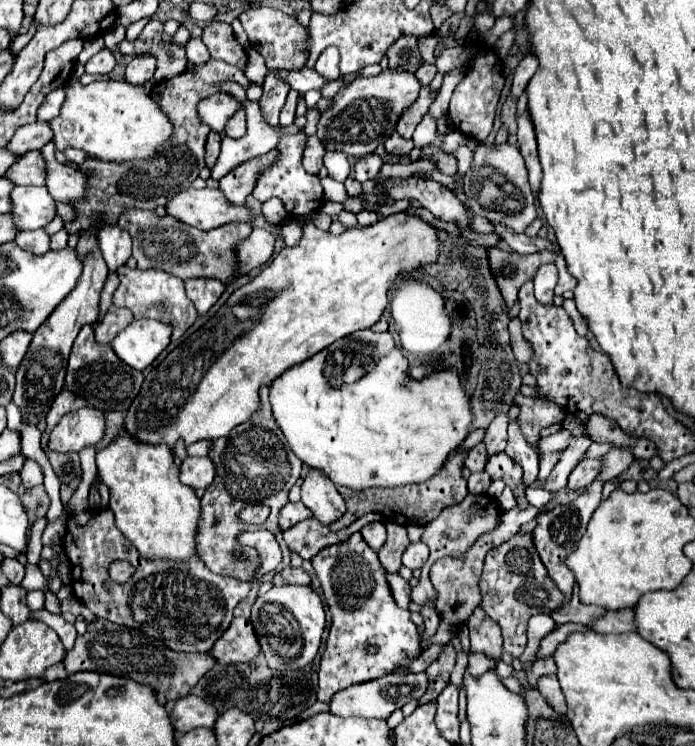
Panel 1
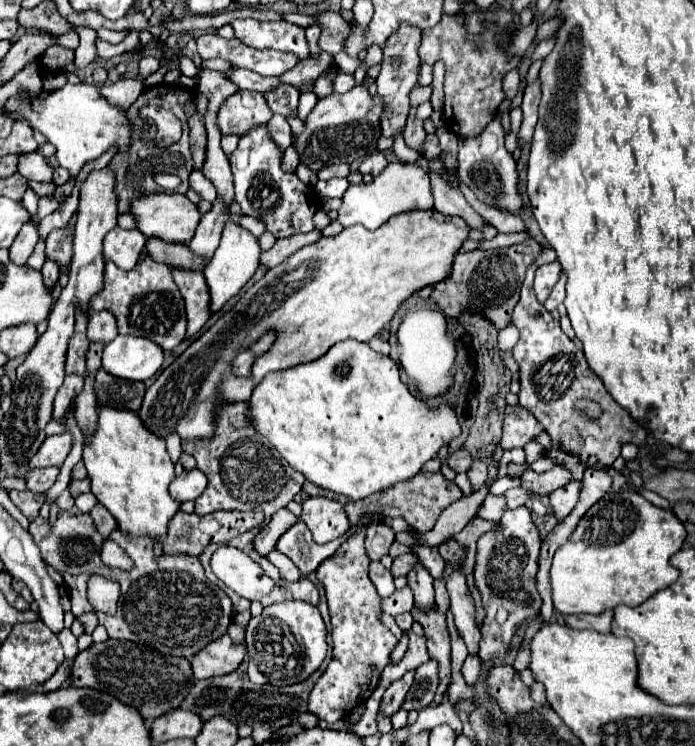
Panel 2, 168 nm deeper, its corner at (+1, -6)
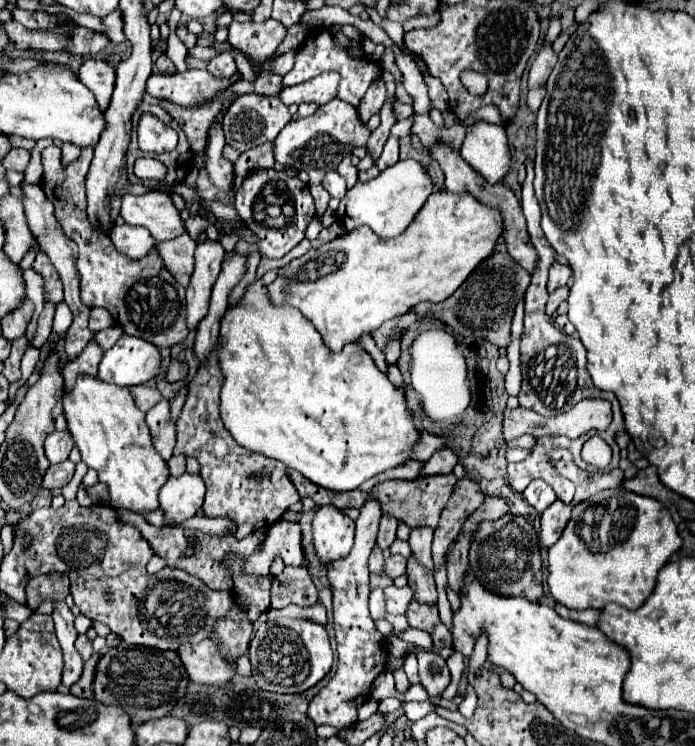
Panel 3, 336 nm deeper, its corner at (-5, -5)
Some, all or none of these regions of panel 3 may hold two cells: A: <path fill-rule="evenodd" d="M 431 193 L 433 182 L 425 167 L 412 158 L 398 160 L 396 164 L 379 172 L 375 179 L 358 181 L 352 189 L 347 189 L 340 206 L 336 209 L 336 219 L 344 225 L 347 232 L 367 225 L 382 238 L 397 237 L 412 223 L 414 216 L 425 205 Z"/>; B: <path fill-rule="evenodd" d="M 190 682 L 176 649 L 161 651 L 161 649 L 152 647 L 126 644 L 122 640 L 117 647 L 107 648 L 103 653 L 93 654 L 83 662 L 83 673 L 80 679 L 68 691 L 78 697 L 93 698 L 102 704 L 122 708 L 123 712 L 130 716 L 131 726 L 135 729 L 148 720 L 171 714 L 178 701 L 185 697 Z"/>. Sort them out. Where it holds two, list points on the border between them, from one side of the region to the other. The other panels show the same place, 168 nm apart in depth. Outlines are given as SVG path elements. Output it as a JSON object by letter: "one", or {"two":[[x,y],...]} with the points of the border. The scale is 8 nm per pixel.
{"A":"one","B":{"two":[[102,653],[95,664],[90,685],[93,697]]}}

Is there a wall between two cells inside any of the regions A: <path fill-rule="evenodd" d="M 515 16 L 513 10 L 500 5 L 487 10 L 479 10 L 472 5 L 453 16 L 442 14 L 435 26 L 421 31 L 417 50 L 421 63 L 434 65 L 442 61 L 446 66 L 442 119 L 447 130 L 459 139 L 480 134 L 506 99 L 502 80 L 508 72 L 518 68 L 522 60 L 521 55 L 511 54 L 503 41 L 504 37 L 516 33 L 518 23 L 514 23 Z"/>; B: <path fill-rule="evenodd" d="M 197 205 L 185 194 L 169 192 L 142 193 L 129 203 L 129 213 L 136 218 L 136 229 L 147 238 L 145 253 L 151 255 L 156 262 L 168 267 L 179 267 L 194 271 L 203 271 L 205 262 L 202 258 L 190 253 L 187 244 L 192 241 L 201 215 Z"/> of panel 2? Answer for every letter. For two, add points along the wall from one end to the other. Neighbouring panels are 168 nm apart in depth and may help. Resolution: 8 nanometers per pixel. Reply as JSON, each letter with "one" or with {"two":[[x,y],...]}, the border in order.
{"A":"one","B":{"two":[[147,239],[150,236],[155,236],[161,241],[186,245]]}}

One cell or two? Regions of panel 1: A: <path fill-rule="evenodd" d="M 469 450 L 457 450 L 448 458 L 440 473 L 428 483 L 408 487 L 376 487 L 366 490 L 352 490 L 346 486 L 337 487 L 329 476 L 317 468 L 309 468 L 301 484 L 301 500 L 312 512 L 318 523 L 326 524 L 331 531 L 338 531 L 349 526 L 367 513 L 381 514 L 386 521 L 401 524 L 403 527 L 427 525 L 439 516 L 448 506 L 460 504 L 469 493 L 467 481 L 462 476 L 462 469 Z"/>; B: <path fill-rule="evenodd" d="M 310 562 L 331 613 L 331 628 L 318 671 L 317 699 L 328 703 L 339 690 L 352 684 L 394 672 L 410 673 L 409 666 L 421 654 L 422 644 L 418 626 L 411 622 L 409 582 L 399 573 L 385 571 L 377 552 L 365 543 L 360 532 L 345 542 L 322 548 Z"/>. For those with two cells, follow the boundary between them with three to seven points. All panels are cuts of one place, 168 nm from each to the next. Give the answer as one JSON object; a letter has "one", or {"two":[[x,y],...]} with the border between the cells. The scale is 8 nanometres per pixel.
{"A":{"two":[[338,487],[337,491],[345,504],[345,510],[336,519],[327,524]]},"B":{"two":[[387,573],[385,576],[391,589],[393,600],[399,607],[408,611]]}}

